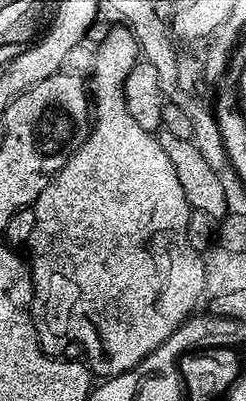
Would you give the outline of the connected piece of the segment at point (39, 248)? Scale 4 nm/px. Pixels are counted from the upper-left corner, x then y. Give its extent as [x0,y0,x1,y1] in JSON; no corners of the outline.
[26,26,205,377]

